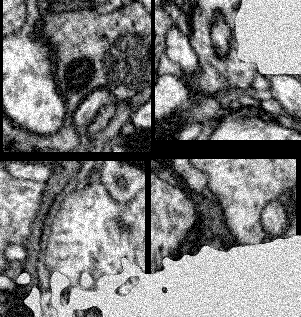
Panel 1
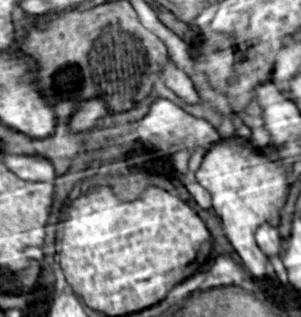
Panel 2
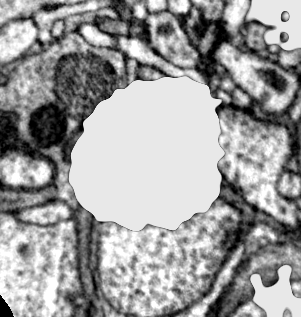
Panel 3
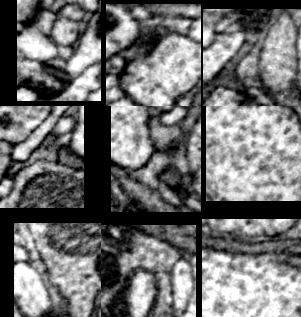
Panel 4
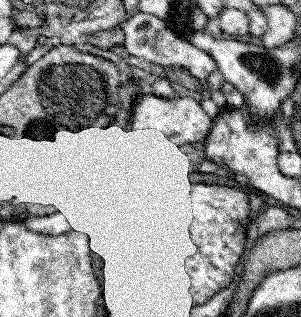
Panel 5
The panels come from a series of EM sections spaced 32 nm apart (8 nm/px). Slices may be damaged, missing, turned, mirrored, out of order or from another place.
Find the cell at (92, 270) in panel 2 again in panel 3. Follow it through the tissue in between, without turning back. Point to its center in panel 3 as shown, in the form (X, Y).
(156, 258)

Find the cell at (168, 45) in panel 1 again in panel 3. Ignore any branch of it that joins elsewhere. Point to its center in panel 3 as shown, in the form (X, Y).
(151, 74)

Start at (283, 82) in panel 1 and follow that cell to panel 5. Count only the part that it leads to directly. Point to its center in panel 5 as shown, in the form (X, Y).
(265, 80)

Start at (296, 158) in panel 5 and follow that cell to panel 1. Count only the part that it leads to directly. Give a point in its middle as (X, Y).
(276, 221)

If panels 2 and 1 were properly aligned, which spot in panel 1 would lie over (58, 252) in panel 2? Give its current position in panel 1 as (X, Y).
(44, 251)

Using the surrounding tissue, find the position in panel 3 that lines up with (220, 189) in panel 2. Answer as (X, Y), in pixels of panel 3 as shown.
(229, 162)

